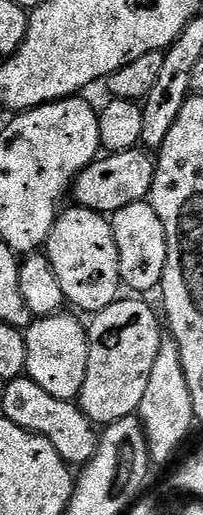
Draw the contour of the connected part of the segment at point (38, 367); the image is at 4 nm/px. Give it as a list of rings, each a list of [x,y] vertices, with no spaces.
[[[63,310],[53,316],[31,319],[26,337],[25,375],[35,380],[52,398],[77,401],[84,386],[84,374],[88,374],[88,328],[77,320],[77,315],[69,316]]]

